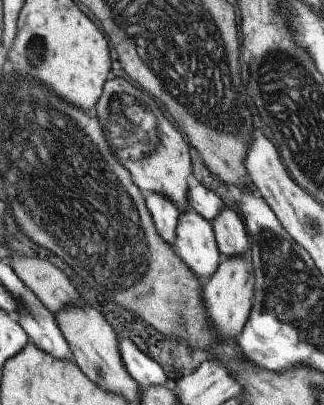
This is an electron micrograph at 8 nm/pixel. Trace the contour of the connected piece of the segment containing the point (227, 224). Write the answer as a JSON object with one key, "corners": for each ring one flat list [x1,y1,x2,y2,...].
{"corners":[[226,207,212,221,217,248,222,257,248,257,249,241,245,225,240,216]]}

